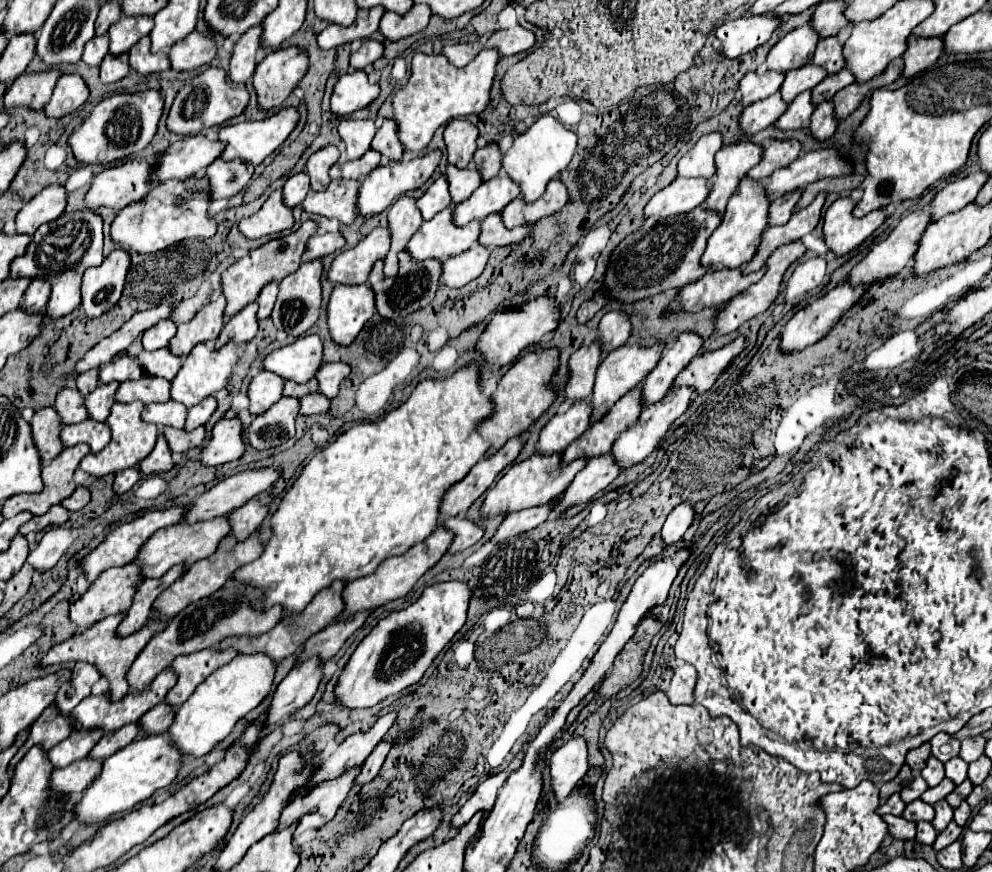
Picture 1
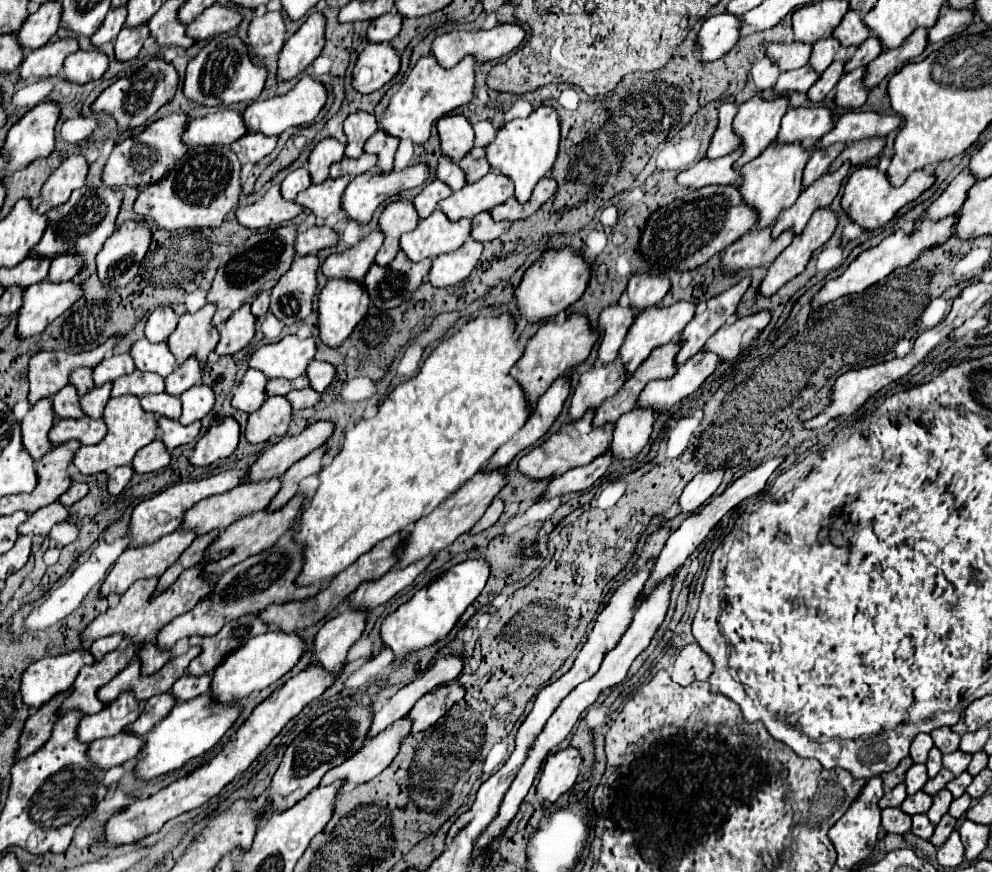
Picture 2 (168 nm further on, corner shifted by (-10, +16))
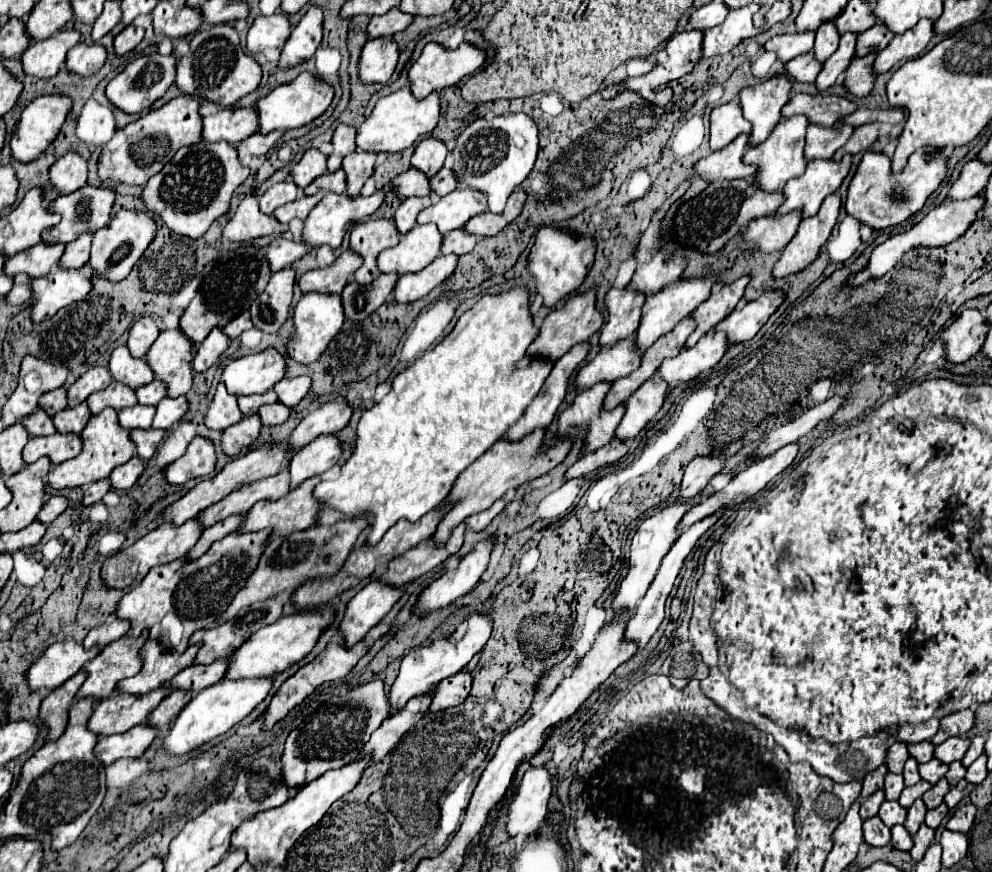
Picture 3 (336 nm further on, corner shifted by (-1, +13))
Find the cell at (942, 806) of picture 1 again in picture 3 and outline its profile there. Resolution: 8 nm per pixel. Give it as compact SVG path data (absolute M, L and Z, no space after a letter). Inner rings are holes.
M917 799L911 807L909 807L909 815L907 815L907 821L905 821L905 827L911 835L915 835L921 827L921 823L925 821L925 815L927 815L927 807L923 803L923 799Z

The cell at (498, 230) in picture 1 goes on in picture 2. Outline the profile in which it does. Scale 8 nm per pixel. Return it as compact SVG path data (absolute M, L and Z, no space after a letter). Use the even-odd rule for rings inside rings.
M480 212L478 216L472 218L470 236L476 242L490 242L490 240L502 236L502 232L506 232L508 228L510 228L510 222L494 222L488 212Z

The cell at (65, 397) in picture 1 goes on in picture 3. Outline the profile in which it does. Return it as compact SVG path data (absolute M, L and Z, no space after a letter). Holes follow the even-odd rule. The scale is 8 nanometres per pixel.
M37 409L35 413L27 415L23 425L27 427L29 435L51 435L51 433L57 433L55 425L53 425L53 417L45 409Z

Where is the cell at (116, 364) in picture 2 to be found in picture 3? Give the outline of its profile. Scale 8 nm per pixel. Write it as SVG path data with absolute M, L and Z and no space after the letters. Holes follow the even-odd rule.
M91 367L87 373L83 373L71 387L69 387L69 405L75 407L81 401L85 401L91 393L107 387L113 381L109 367Z

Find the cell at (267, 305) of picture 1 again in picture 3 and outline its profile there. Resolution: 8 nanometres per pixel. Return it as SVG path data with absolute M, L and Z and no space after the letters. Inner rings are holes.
M243 311L239 317L235 317L233 321L229 321L229 323L225 325L225 331L227 331L227 335L229 335L231 339L235 339L235 337L239 337L243 331L247 331L247 329L251 329L251 327L253 327L251 315L249 315L249 311Z

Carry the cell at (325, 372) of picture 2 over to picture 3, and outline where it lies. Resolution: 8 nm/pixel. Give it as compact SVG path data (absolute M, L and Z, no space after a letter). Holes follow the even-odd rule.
M301 375L301 377L285 377L275 385L275 393L279 395L281 403L287 403L289 407L295 407L311 389L311 377Z

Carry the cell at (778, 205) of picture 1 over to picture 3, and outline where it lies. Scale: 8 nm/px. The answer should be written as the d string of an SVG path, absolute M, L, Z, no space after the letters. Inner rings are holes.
M809 125L807 127L807 141L805 141L805 159L807 161L831 159L833 153L847 143L851 133L853 133L853 129L847 125L843 125L841 129Z

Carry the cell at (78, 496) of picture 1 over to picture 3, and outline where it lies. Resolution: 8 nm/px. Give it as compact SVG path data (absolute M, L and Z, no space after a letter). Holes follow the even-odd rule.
M63 495L51 497L51 499L49 499L49 501L43 505L43 509L39 511L37 519L49 525L49 523L51 523L51 521L53 521L57 515L61 515L65 509L67 509L67 497L63 497Z

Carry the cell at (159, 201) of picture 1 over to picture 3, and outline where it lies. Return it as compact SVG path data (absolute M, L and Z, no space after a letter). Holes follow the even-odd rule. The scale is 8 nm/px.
M197 143L179 149L163 171L159 171L143 187L145 207L159 215L165 225L179 235L199 239L207 233L211 223L229 211L233 191L249 177L249 169L243 167L235 155L235 147L229 143Z

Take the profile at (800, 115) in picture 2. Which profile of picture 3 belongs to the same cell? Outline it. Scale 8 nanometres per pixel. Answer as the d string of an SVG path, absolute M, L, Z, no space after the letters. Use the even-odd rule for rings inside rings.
M799 93L799 95L793 95L789 103L781 109L781 117L789 119L793 115L805 115L809 123L815 123L821 127L833 127L853 111L855 111L855 103L845 97Z

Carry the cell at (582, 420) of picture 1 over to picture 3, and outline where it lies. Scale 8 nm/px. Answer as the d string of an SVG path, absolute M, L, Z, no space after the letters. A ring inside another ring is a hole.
M633 337L623 339L623 343L617 343L615 347L601 349L593 361L589 361L585 367L579 369L575 377L575 389L577 393L593 387L601 381L617 381L621 377L631 375L641 363L641 351L635 349Z

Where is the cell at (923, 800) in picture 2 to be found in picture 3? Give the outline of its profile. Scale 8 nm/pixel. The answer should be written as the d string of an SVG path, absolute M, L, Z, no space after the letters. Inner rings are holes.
M885 801L879 809L879 817L883 819L883 823L887 827L893 827L893 825L899 825L899 823L905 823L907 819L907 809L901 807L897 801Z

